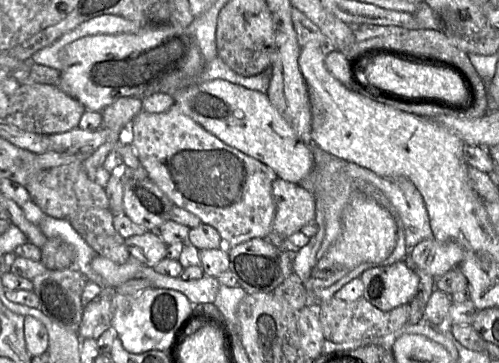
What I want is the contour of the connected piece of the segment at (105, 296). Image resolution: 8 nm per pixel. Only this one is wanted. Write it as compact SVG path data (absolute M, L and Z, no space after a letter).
M105 287L101 293L84 306L78 330L80 339L97 340L101 334L111 327L111 300L115 287Z

